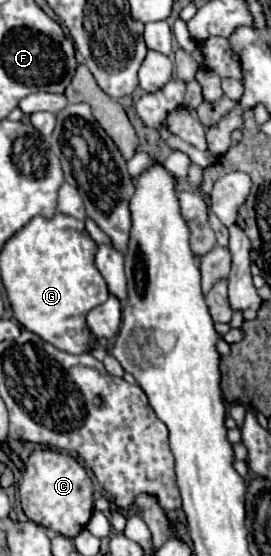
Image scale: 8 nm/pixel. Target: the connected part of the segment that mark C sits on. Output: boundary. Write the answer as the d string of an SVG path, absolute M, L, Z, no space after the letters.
M35 448L29 454L19 482L19 496L29 520L67 538L77 536L93 514L93 482L89 472L73 456L51 448Z

